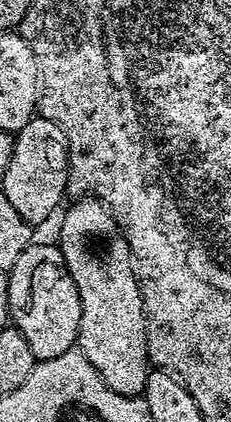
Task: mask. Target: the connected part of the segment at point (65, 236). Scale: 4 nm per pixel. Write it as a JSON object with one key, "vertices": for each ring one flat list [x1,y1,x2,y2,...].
{"vertices":[[78,198,73,203,66,213,61,213,62,229,58,232,56,243,64,254,66,272,72,282,76,282,76,290,80,294,77,347,82,349,84,358,88,358,88,362,96,366,100,378,104,378,104,382,108,382,108,386,116,390,116,394,141,397,145,393,152,365,146,349,146,311,142,301,142,286,138,282,136,265,130,255,126,235,101,200]]}

